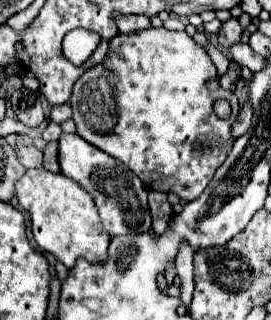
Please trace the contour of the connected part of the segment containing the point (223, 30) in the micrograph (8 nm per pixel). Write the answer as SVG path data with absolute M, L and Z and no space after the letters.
M230 18L228 22L222 22L222 26L218 30L218 44L222 48L230 48L234 42L240 40L240 34L242 34L242 28L240 28L238 20Z

